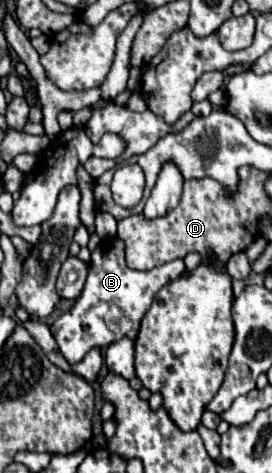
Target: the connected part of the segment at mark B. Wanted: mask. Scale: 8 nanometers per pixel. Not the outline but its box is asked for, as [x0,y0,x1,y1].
[50,238,186,364]

